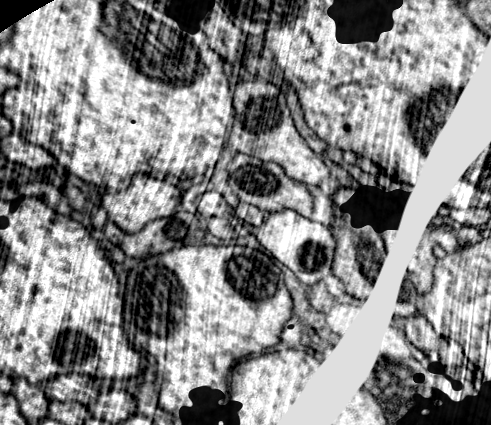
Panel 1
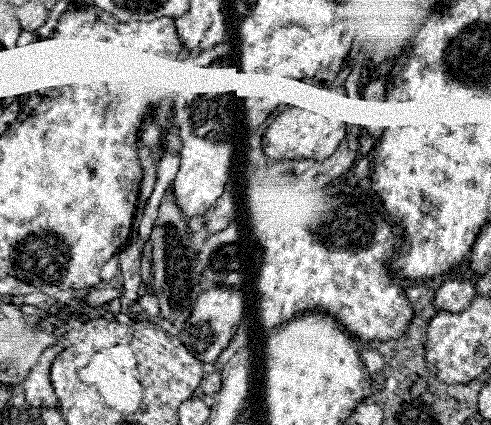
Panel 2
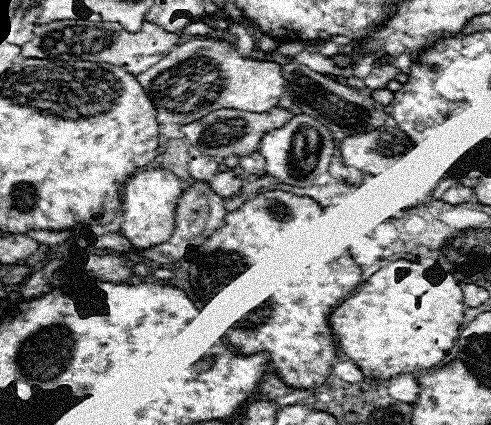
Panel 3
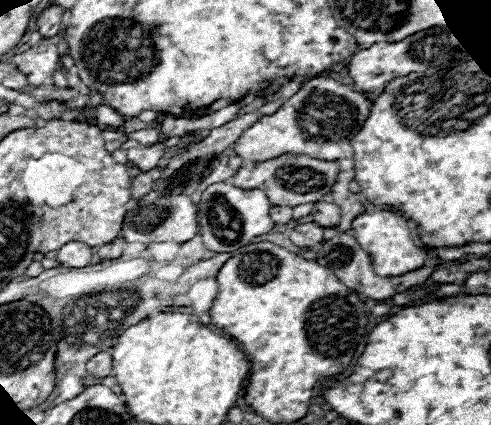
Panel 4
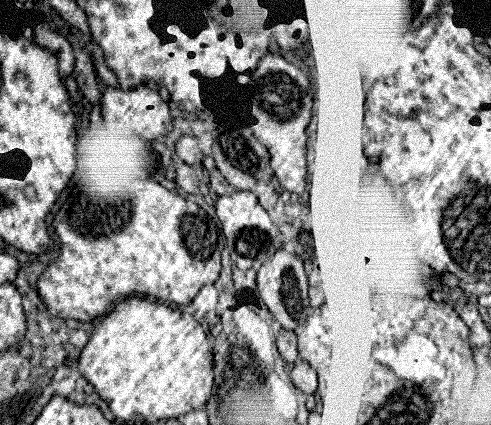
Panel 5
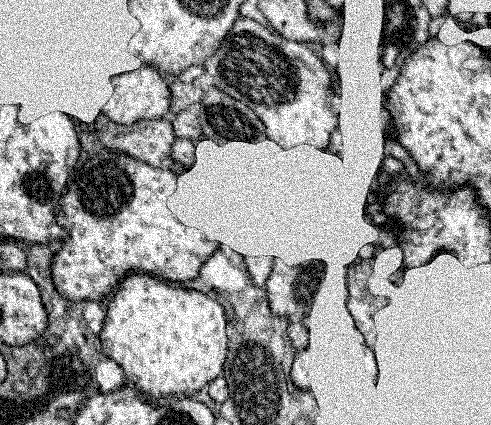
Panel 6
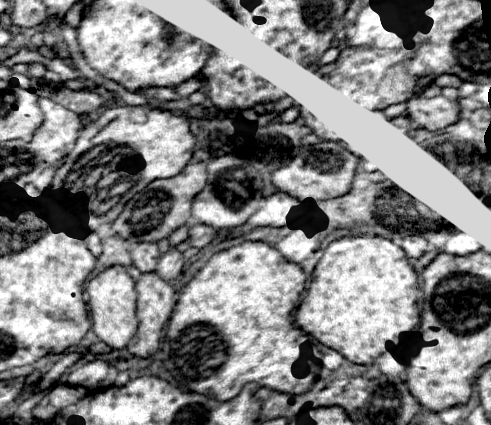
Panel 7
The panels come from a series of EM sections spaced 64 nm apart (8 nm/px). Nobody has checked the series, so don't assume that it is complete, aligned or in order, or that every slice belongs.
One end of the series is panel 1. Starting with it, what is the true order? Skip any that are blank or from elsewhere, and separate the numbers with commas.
1, 5, 4, 2, 3, 6, 7

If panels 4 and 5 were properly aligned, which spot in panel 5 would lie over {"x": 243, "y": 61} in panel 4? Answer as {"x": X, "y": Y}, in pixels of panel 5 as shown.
{"x": 412, "y": 137}

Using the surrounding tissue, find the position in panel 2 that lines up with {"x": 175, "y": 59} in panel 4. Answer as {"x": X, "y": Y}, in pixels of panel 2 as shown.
{"x": 80, "y": 213}

